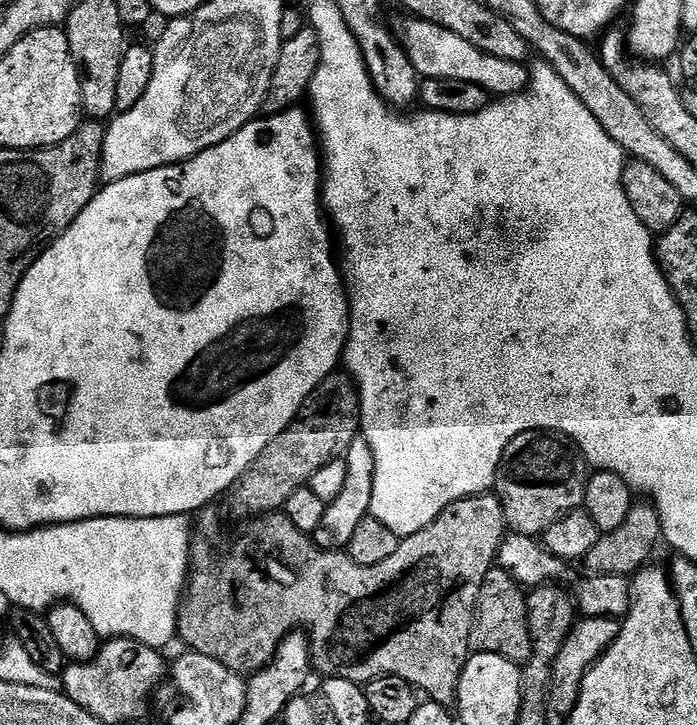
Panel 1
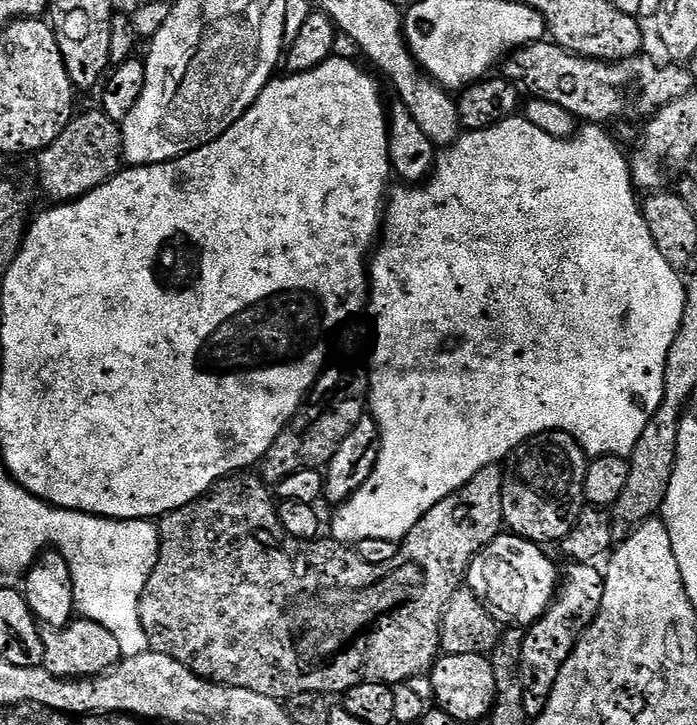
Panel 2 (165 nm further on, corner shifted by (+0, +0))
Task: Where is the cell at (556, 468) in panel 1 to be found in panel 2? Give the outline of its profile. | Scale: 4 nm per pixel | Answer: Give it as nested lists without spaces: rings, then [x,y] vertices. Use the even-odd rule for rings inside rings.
[[[543,432],[541,436],[522,442],[522,446],[515,448],[506,461],[502,490],[505,525],[515,535],[532,540],[541,546],[549,546],[548,544],[554,543],[555,540],[556,543],[564,541],[566,534],[574,530],[578,518],[586,507],[584,491],[589,463],[589,457],[582,445],[565,432]]]

